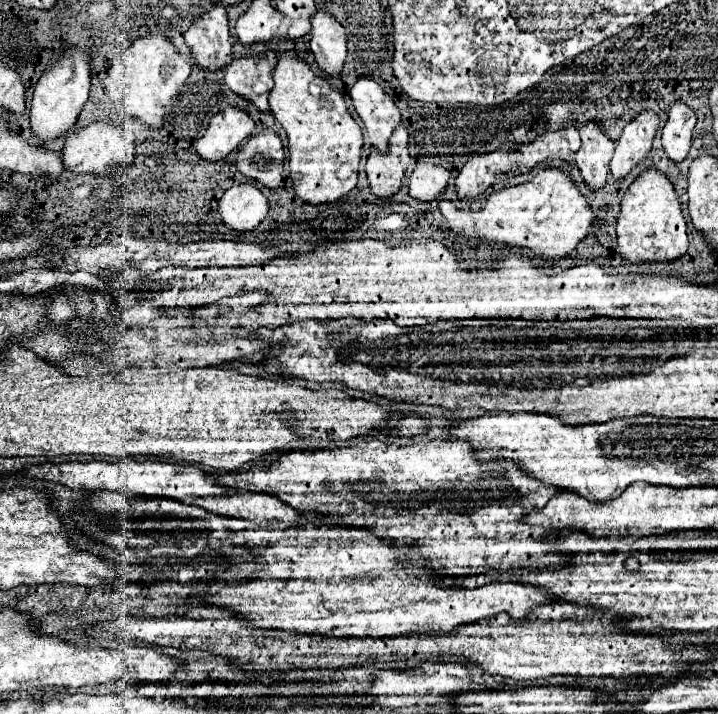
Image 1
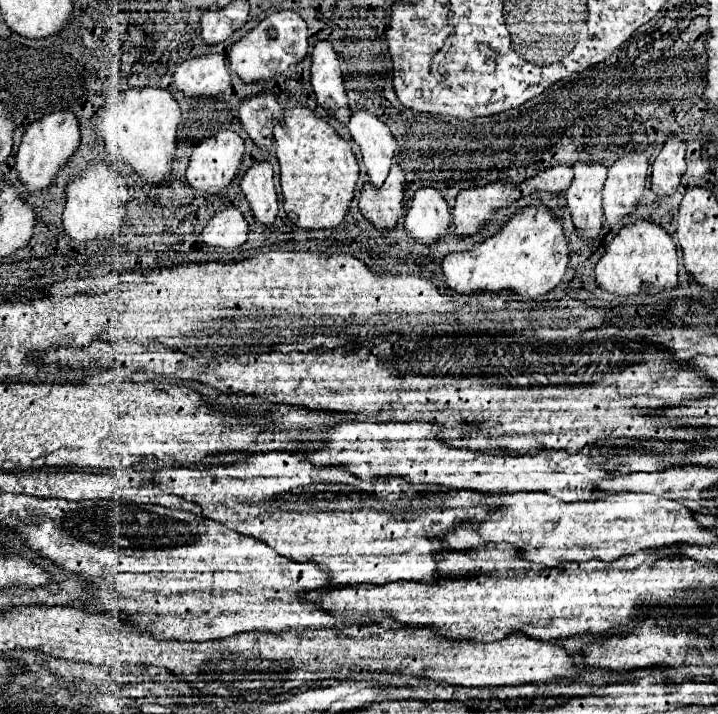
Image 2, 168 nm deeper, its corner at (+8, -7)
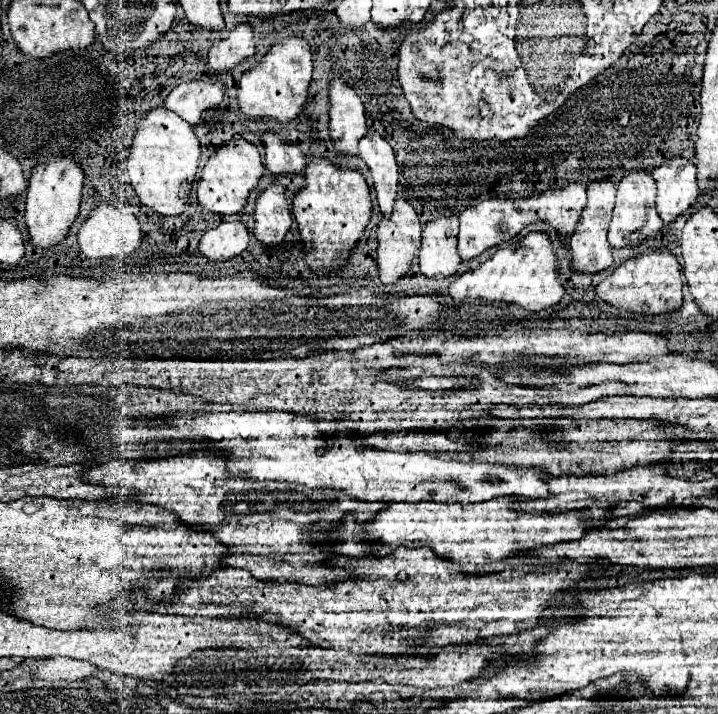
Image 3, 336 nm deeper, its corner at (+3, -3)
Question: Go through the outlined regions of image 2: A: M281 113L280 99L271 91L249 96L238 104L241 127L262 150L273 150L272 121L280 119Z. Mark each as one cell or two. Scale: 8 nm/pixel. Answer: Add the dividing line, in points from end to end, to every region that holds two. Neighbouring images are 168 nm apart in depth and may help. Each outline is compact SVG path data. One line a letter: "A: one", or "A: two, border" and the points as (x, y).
A: one

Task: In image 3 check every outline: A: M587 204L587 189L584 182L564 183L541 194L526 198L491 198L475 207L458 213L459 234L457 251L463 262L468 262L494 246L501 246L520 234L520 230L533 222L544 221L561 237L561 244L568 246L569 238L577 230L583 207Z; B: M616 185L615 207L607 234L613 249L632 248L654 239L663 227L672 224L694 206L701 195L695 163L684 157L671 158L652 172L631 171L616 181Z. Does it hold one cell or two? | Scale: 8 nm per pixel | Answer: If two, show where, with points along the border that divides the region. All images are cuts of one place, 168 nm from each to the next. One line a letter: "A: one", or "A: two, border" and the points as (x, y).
A: one
B: two, border (651, 172), (651, 177), (655, 181), (656, 186), (654, 207), (665, 225)

